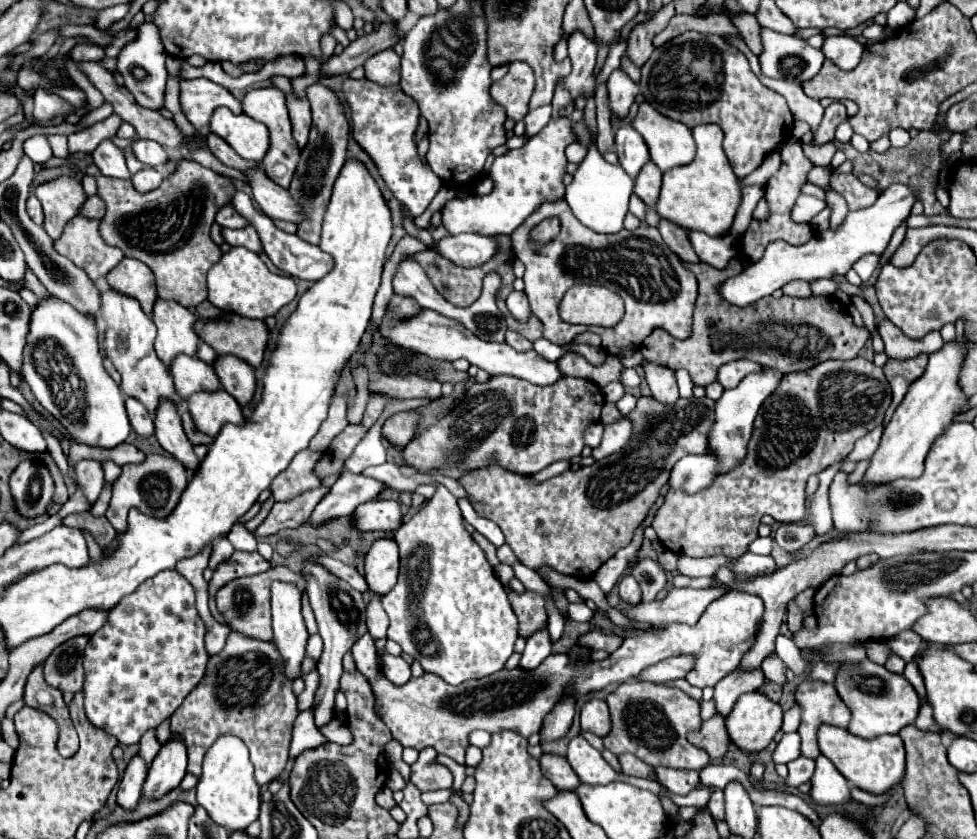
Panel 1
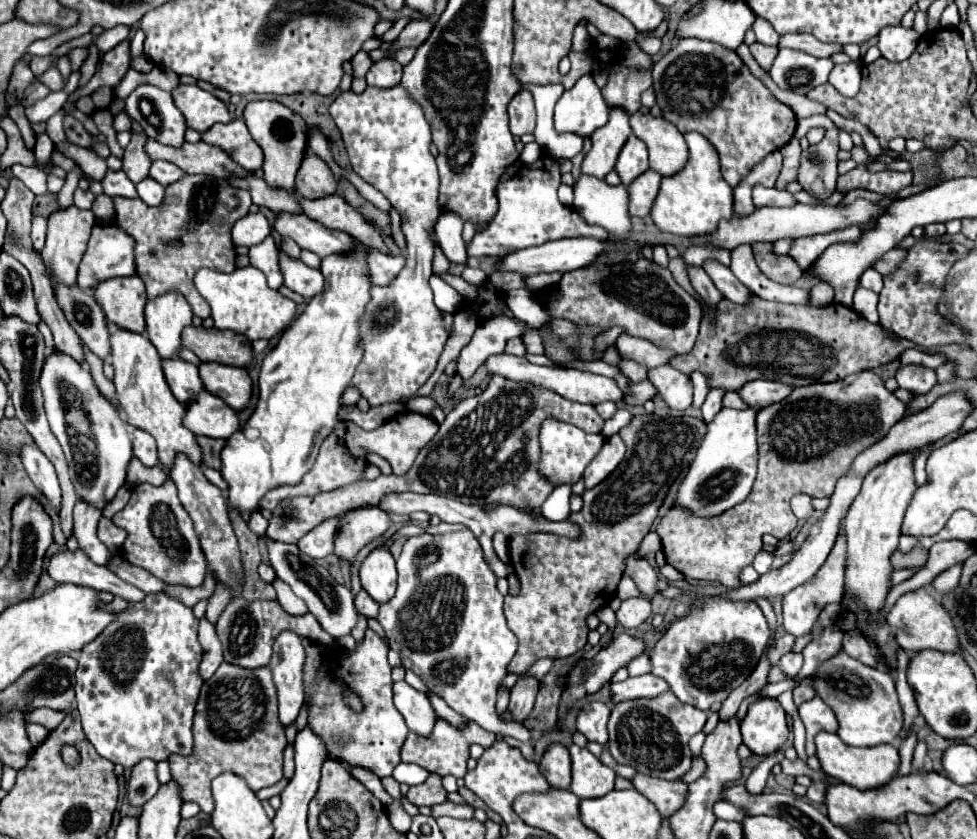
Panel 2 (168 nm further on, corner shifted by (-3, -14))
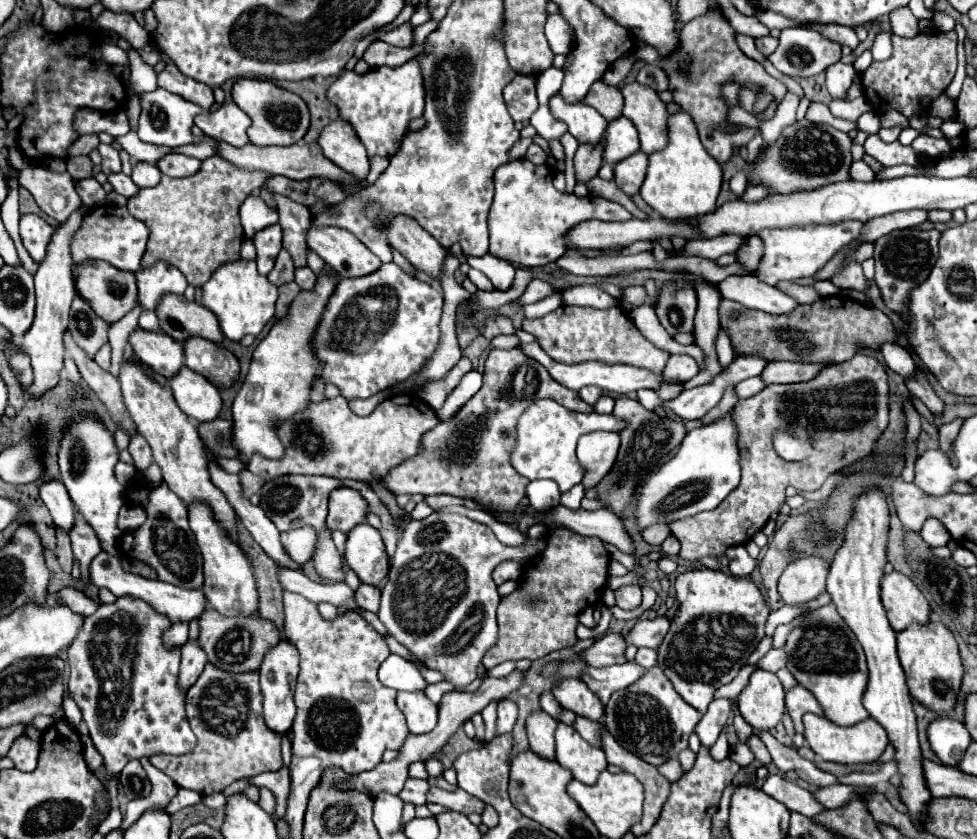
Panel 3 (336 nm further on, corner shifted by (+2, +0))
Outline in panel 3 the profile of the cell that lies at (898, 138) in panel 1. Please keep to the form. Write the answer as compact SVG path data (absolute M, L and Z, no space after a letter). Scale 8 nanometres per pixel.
M864 112L864 114L858 118L858 128L864 130L866 134L878 134L878 130L882 128L882 126L880 126L880 118L878 118L874 112Z

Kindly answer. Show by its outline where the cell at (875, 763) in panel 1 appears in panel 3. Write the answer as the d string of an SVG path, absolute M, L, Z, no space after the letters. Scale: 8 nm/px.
M804 714L804 738L808 742L808 746L816 752L818 758L828 760L828 762L838 762L838 764L862 764L862 762L874 762L882 756L884 748L888 746L888 734L886 730L876 724L876 720L864 720L858 722L854 726L838 726L834 722L830 722L824 716L816 716L816 714Z

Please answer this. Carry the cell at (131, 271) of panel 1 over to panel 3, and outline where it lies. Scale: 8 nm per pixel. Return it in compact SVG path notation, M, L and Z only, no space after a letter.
M86 260L82 264L74 266L74 280L76 280L76 290L78 294L88 300L92 310L102 316L108 324L120 320L126 316L136 304L138 304L138 294L136 294L136 276L134 272L124 272L114 268L108 262L100 260Z

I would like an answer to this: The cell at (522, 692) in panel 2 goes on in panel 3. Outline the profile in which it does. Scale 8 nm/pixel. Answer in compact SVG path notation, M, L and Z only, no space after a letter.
M508 698L500 700L500 704L498 704L498 734L510 732L516 718L518 718L516 704L512 704L512 700L508 700Z

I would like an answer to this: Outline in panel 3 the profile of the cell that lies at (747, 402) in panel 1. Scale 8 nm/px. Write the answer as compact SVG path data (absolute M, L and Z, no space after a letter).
M732 412L716 418L710 424L702 424L690 430L678 450L678 454L652 472L638 492L636 518L640 530L662 522L694 516L704 510L714 510L736 486L740 484L740 448L738 428L732 420Z

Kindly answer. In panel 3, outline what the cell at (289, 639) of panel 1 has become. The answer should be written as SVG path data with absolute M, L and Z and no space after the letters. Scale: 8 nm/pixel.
M282 638L276 646L268 648L264 662L260 666L260 686L262 686L262 694L264 694L264 720L268 724L268 728L272 728L274 732L286 734L292 728L292 720L296 714L296 706L292 700L292 688L296 684L296 676L298 676L298 652L296 646Z

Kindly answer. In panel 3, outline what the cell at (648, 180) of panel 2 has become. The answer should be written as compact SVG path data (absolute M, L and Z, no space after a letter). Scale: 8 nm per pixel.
M636 152L614 166L614 182L624 194L634 196L640 192L646 168L648 168L648 156L644 152Z

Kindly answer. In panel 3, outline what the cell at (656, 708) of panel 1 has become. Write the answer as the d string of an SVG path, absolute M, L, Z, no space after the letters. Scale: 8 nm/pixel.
M658 666L650 668L640 680L632 686L618 690L610 696L606 704L606 728L616 738L620 746L628 752L640 756L652 766L660 766L670 758L676 758L686 746L688 736L700 722L702 714L696 712L690 704L680 700L680 694L672 688L672 682L660 672Z

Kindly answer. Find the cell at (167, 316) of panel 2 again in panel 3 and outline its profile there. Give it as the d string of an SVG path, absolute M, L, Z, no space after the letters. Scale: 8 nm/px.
M158 262L152 268L138 270L136 280L142 310L156 310L156 304L164 294L184 294L188 286L184 274L166 262Z

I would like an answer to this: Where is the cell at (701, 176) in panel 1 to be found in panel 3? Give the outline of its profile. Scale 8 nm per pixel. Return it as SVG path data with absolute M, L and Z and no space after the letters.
M676 112L668 118L668 146L650 154L646 180L640 188L640 196L662 218L694 218L716 210L716 198L722 186L720 164L704 150L694 120L686 112Z

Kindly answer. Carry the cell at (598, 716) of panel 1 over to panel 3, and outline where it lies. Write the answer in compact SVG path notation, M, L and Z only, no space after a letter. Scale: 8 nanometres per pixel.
M576 678L558 680L560 684L554 686L554 696L562 704L562 708L574 712L576 716L588 718L592 722L600 722L604 718L604 706L600 704L598 696L590 692L590 688Z

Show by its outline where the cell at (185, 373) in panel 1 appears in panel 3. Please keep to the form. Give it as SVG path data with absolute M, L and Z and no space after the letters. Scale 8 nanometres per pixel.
M136 330L130 334L128 338L132 350L136 352L136 356L148 366L152 368L156 374L164 376L166 380L170 380L182 366L184 366L184 344L178 340L172 340L168 334L156 334L156 332L146 332L146 330Z

